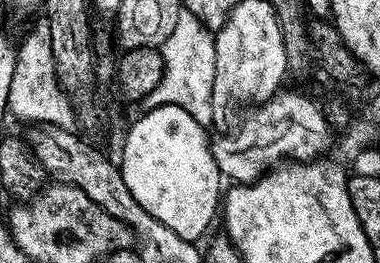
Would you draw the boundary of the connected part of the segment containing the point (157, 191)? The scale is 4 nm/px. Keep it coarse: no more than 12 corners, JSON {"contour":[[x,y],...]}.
{"contour":[[176,104],[128,126],[121,175],[196,242],[223,197],[208,130]]}

